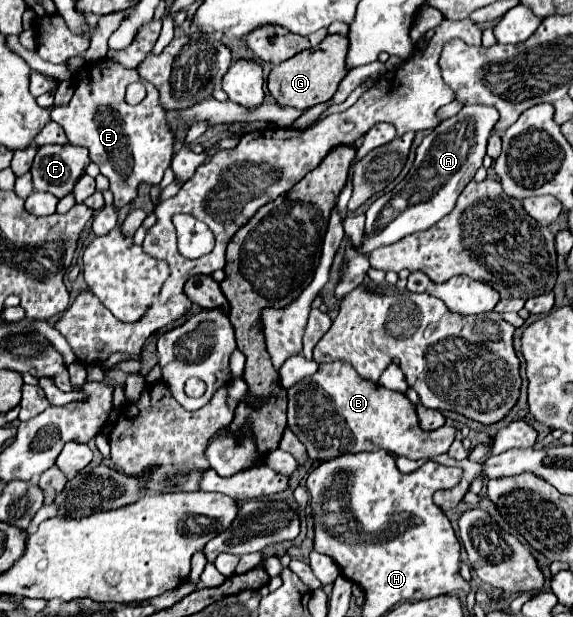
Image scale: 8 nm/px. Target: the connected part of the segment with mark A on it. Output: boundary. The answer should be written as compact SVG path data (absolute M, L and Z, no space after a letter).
M464 106L456 116L438 124L416 148L412 170L402 186L390 194L378 196L366 212L366 242L364 252L372 252L380 244L394 244L400 238L428 230L442 220L456 204L464 186L482 166L486 140L498 120L498 110L492 106Z

